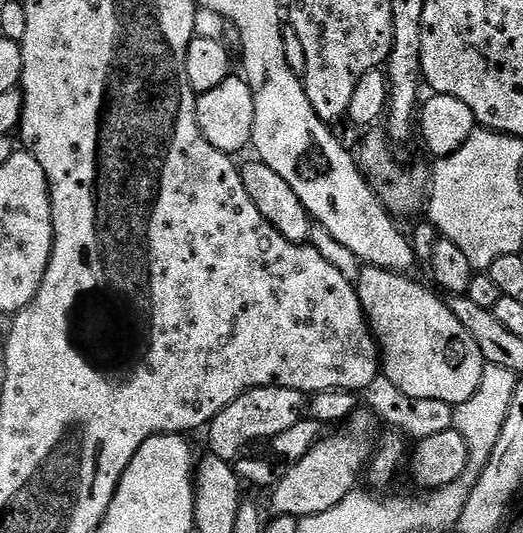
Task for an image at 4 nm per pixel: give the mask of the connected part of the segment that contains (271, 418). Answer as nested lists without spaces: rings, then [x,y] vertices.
[[[274,385],[248,389],[243,395],[239,395],[239,399],[227,403],[227,407],[223,407],[223,411],[219,411],[219,415],[215,415],[209,422],[208,452],[215,454],[218,461],[233,463],[246,452],[244,449],[248,445],[253,445],[256,441],[272,442],[273,438],[283,435],[283,431],[295,427],[295,423],[302,421],[306,413],[307,397],[299,391]]]

